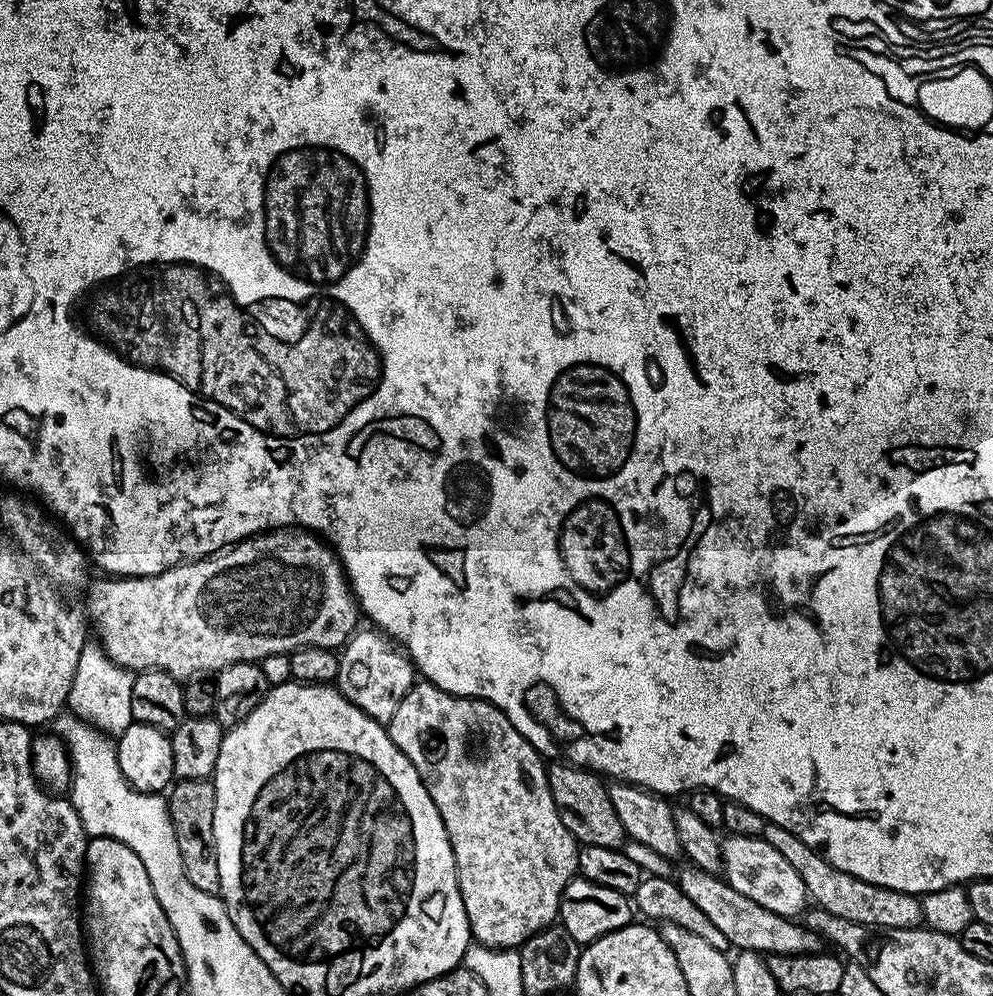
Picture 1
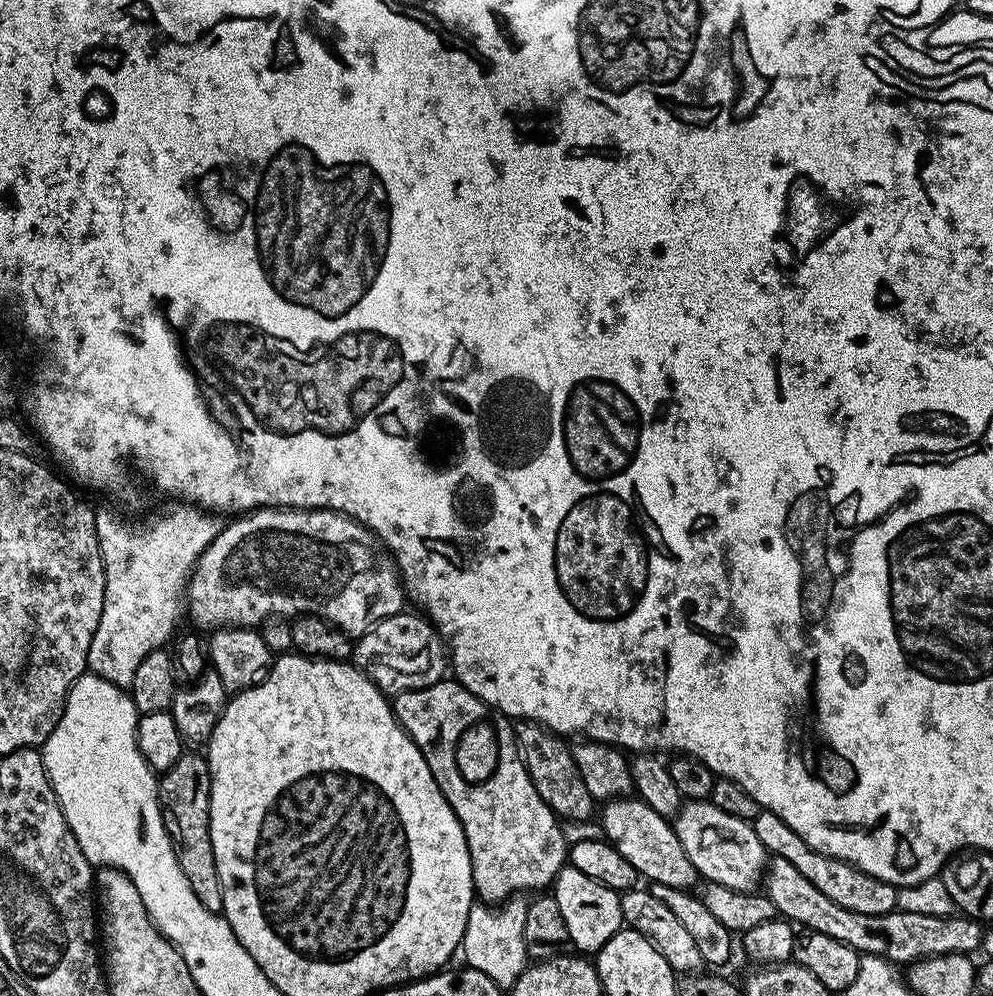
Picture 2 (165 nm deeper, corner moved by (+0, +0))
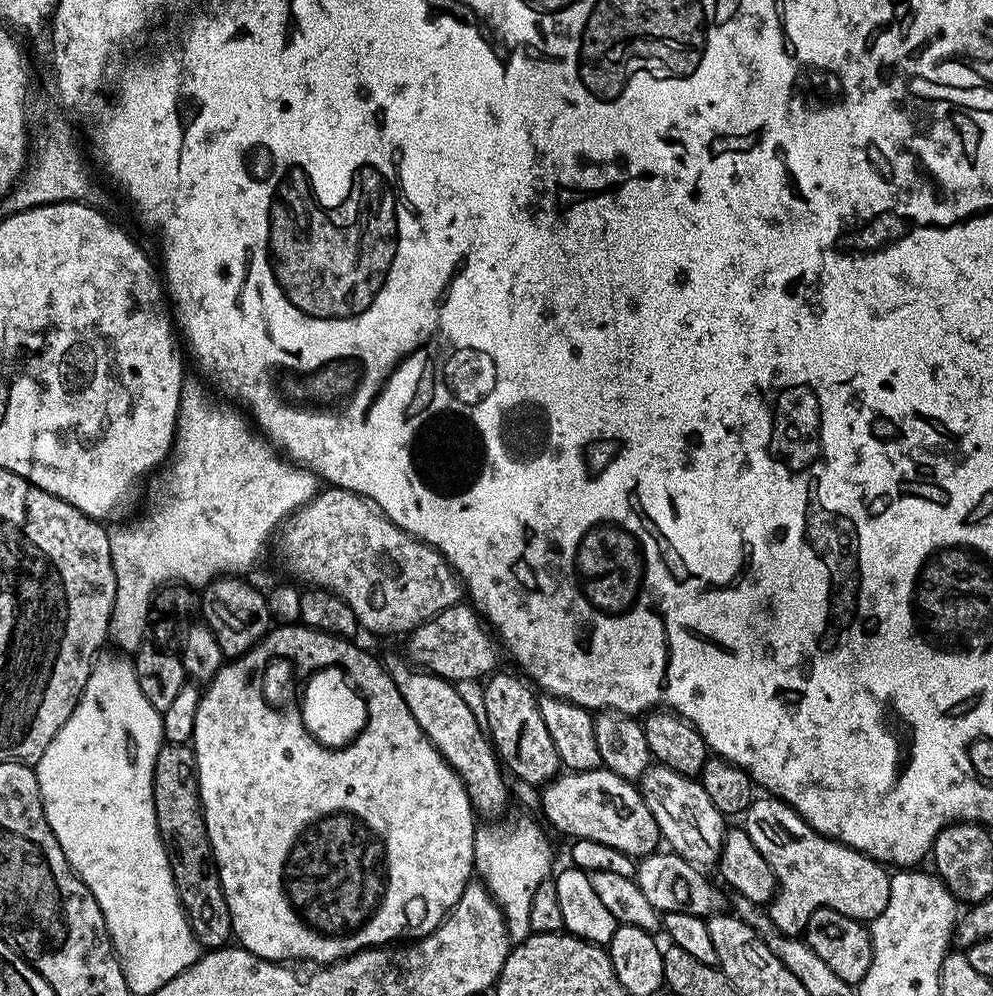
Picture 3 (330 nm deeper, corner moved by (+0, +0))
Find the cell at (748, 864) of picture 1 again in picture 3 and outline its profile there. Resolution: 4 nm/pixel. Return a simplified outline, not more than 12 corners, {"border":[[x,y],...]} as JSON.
{"border":[[653,763],[638,781],[661,837],[715,865],[726,817],[699,779]]}

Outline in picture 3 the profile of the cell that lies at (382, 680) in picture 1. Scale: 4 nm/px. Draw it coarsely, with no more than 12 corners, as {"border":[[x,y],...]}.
{"border":[[457,602],[412,629],[407,659],[441,680],[497,671],[498,640]]}

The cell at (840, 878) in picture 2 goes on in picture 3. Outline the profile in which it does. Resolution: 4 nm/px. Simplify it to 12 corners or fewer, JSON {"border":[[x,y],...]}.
{"border":[[753,799],[742,827],[778,891],[772,925],[800,936],[833,908],[871,922],[889,869],[815,832],[783,800]]}

